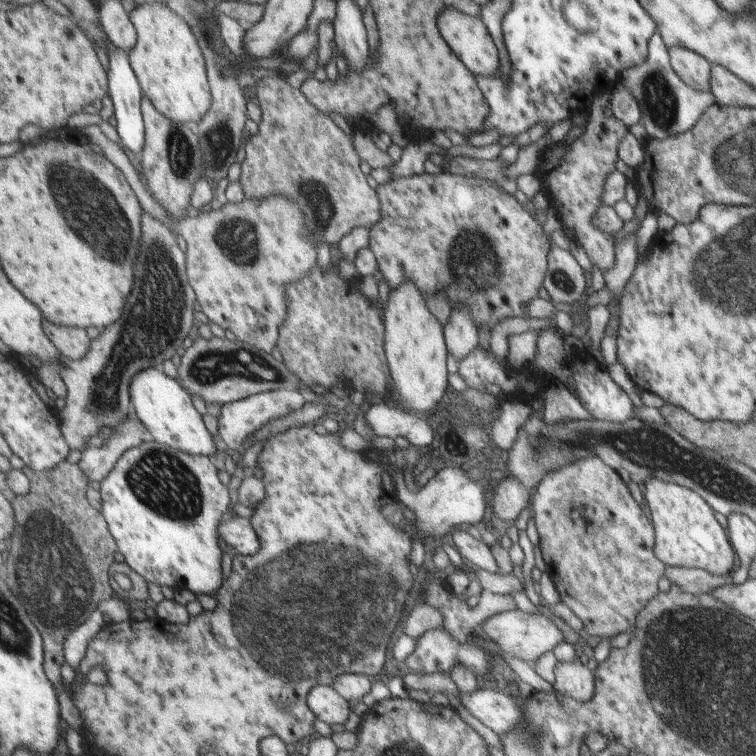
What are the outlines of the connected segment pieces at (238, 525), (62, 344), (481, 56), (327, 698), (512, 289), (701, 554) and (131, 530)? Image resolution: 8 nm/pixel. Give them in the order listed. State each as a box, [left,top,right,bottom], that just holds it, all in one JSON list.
[[219,518,259,556],[46,320,92,360],[436,7,497,77],[307,685,352,725],[366,168,551,327],[638,476,734,578],[99,438,231,596]]

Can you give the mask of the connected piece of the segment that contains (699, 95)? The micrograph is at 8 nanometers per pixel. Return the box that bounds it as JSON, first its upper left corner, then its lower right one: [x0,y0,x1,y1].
[626,32,714,141]

